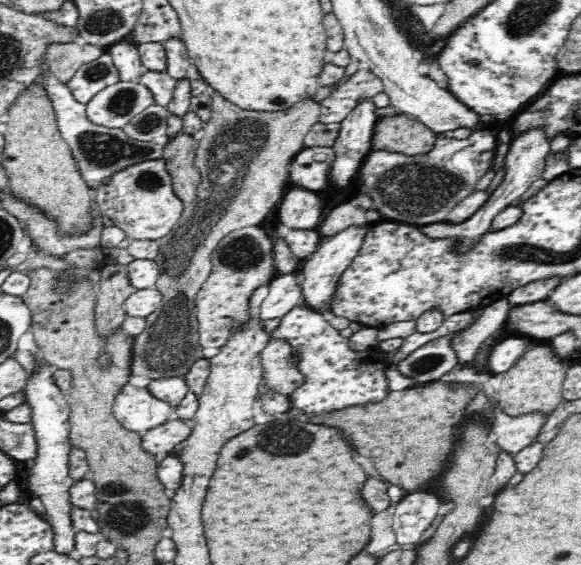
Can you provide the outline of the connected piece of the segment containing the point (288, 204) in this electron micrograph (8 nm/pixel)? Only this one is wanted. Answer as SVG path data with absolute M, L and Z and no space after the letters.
M289 184L277 206L281 212L281 229L317 230L323 214L321 205L319 194L315 194L315 191Z

